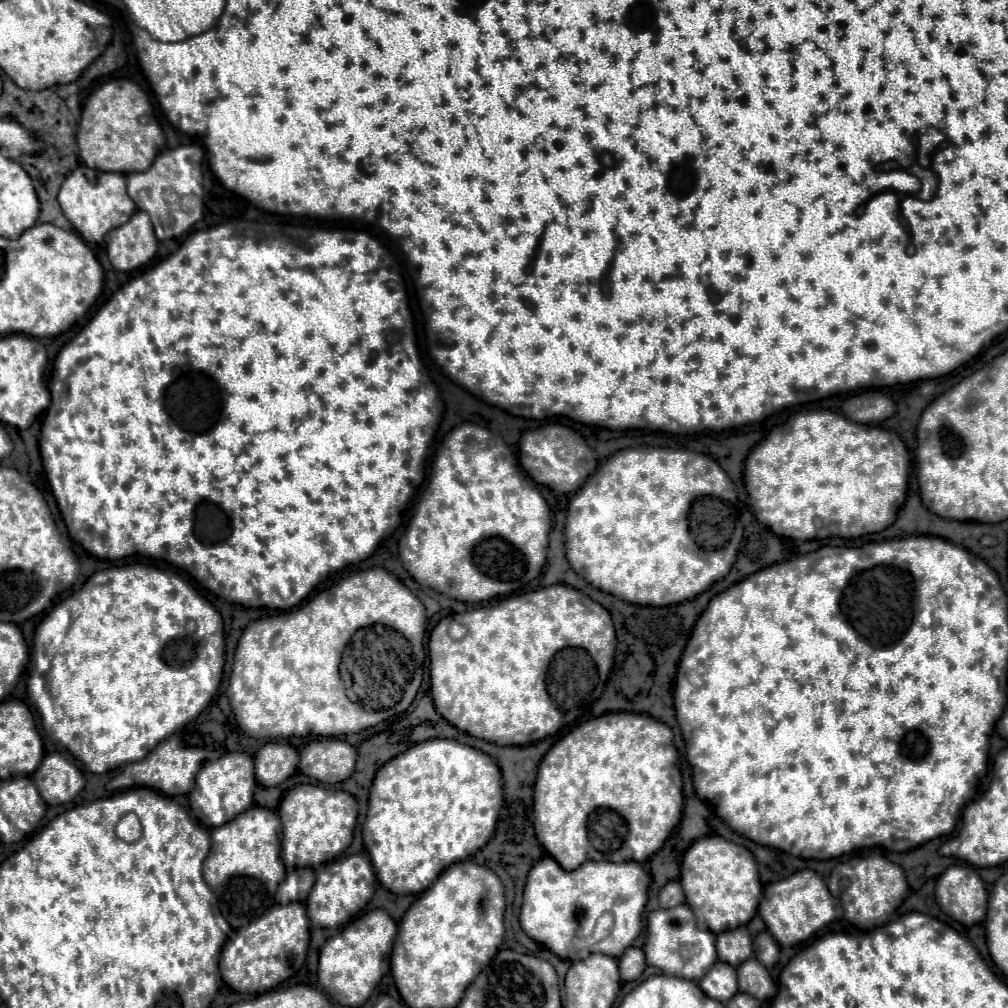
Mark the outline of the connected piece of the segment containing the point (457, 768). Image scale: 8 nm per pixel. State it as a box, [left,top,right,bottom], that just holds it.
[362,738,504,894]

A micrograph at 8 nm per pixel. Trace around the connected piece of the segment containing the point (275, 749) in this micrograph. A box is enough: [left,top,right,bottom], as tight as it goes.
[254,742,298,786]

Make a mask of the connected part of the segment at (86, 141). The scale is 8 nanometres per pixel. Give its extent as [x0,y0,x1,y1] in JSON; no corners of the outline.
[76,78,166,174]

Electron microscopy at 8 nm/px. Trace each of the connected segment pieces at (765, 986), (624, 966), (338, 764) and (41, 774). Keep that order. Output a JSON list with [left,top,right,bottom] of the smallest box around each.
[[738,960,776,1000],[618,946,646,982],[300,738,356,784],[32,752,84,806]]

